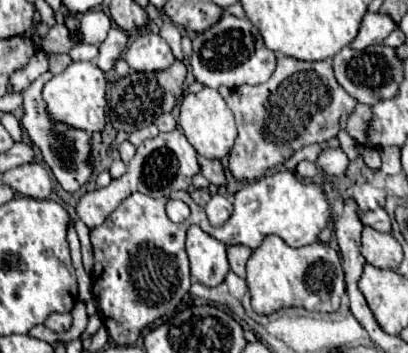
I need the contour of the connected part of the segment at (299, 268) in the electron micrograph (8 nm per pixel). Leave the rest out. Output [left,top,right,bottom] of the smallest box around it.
[247,235,345,315]

